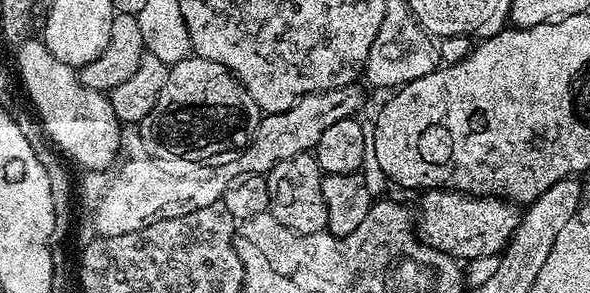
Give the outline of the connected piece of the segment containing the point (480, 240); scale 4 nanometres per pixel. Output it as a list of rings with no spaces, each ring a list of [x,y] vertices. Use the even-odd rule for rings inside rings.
[[[429,188],[420,196],[423,197],[419,200],[419,212],[417,208],[417,235],[419,239],[422,240],[423,243],[433,246],[445,254],[455,257],[455,259],[460,262],[466,262],[466,260],[483,260],[486,256],[491,256],[490,258],[498,257],[500,253],[502,253],[503,249],[511,243],[511,236],[519,226],[519,219],[521,217],[520,209],[506,200],[499,199],[497,196],[470,196],[468,192],[454,192],[451,188]]]

